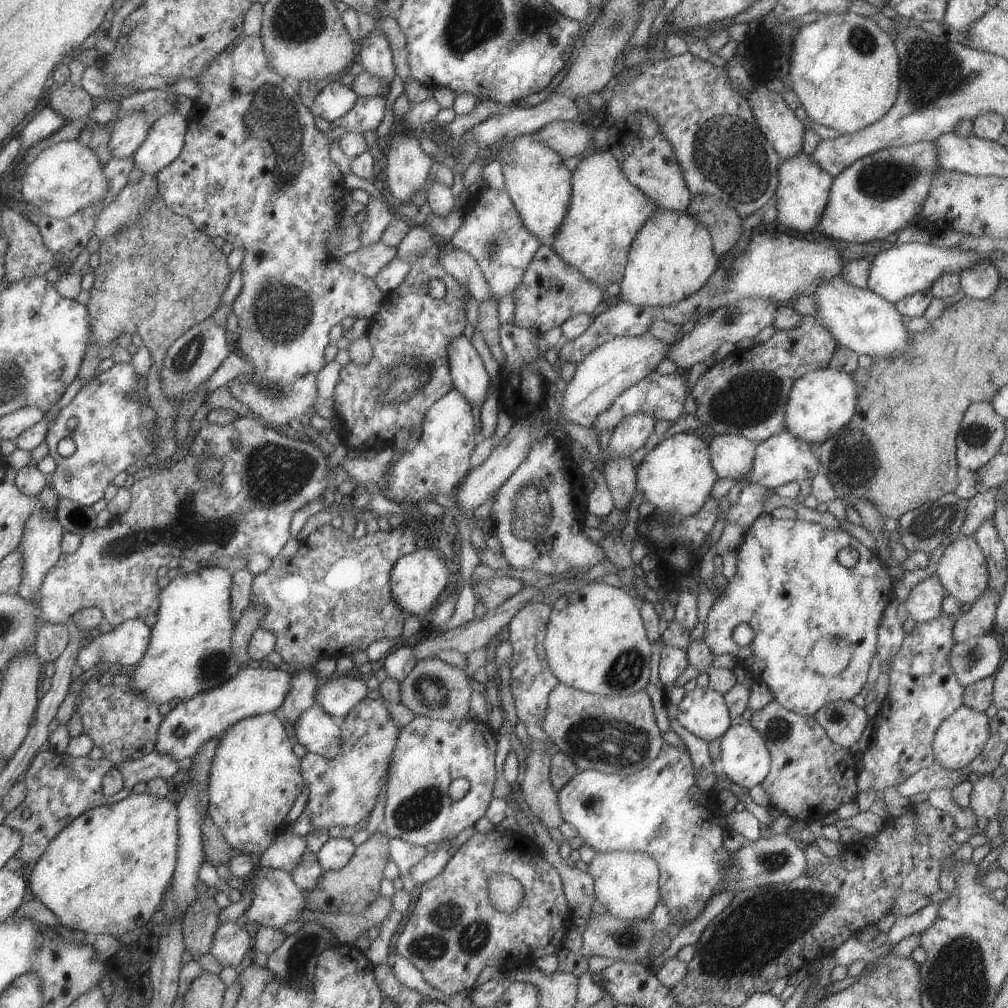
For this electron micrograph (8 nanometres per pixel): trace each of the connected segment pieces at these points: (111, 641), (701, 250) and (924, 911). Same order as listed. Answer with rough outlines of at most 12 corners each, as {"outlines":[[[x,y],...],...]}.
{"outlines":[[[129,619],[79,650],[93,663],[137,664],[151,640],[143,620]],[[655,207],[617,298],[677,304],[718,264],[699,220]],[[941,904],[896,918],[885,943],[899,942],[929,928]]]}

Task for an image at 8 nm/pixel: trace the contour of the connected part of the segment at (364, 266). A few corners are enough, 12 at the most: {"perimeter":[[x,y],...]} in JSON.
{"perimeter":[[379,240],[336,259],[348,270],[374,278],[396,256]]}

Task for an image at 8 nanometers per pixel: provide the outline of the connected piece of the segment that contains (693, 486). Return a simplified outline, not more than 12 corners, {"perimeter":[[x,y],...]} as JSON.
{"perimeter":[[695,433],[665,438],[636,470],[636,492],[673,524],[718,480]]}

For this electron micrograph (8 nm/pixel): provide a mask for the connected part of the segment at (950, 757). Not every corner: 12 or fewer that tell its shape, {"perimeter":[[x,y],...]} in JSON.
{"perimeter":[[959,706],[935,730],[934,761],[956,771],[989,737],[984,713]]}

